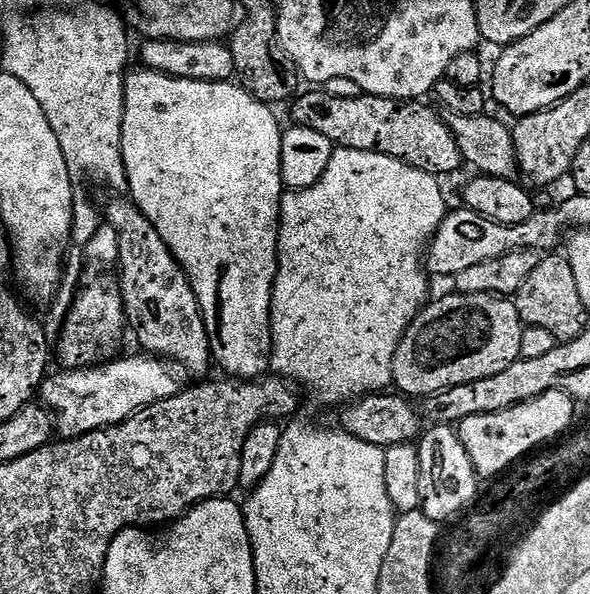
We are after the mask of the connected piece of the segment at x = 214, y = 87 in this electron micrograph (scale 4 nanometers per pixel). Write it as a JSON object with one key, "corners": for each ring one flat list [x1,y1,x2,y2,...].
{"corners":[[144,67,134,68,125,78,125,114,123,115,123,135,121,150,123,163,127,171,129,187,128,196,137,210,145,216,159,231,159,239,167,243,171,255,181,265,187,275,191,287,201,305,201,314,205,317,205,326,209,332,209,347,213,350,216,364,226,369,233,379,261,379,270,372,273,356,273,327,269,312,273,306,273,288,277,282,277,248,281,234,281,199,283,182,281,179,281,134,283,125,277,122,277,117,270,106,255,99,240,84,224,81,223,83,199,83,191,79,168,77,155,73]]}

